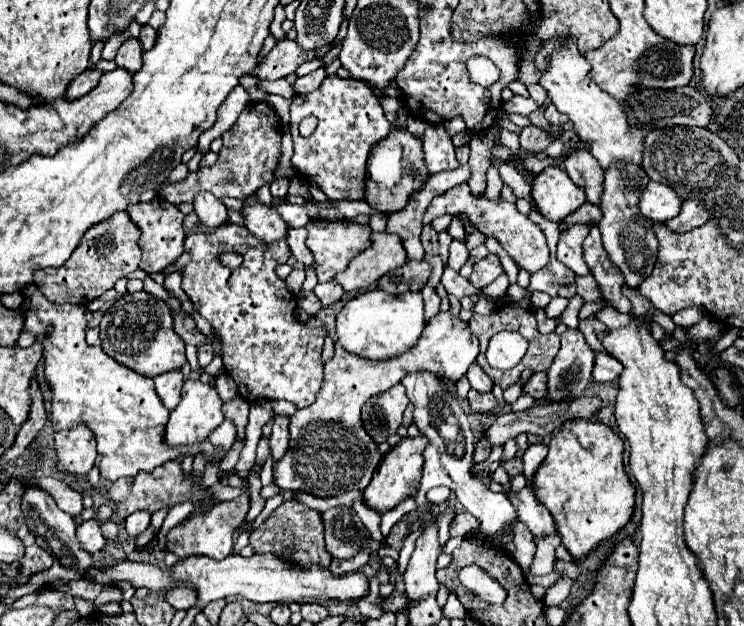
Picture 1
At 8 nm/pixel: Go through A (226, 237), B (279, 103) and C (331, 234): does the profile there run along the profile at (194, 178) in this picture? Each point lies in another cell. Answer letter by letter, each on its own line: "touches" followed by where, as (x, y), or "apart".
A: apart
B: touches (275, 112)
C: apart

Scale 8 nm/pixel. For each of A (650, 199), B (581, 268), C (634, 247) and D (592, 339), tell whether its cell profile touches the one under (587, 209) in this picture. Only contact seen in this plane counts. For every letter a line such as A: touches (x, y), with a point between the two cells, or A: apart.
A: apart
B: touches (576, 224)
C: touches (601, 214)
D: apart

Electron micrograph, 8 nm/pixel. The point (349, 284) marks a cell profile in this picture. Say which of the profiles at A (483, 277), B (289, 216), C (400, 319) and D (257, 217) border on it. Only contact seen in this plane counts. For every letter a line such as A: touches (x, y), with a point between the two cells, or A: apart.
A: apart
B: apart
C: touches (364, 290)
D: apart

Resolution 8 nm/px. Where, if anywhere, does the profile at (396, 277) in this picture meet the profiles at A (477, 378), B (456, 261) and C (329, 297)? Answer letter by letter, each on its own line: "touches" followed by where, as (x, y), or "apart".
A: apart
B: apart
C: apart

